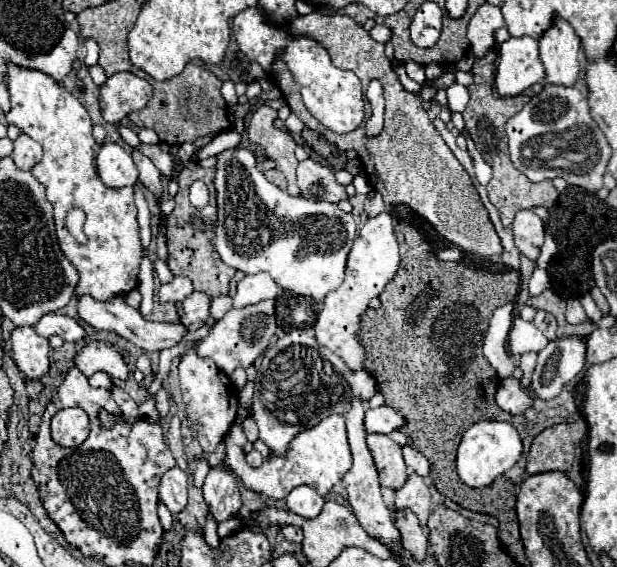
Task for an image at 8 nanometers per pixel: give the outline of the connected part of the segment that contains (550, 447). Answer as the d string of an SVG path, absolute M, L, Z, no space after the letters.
M559 423L547 427L533 439L525 471L529 475L547 471L567 473L573 465L575 445L583 439L585 431L583 423Z

